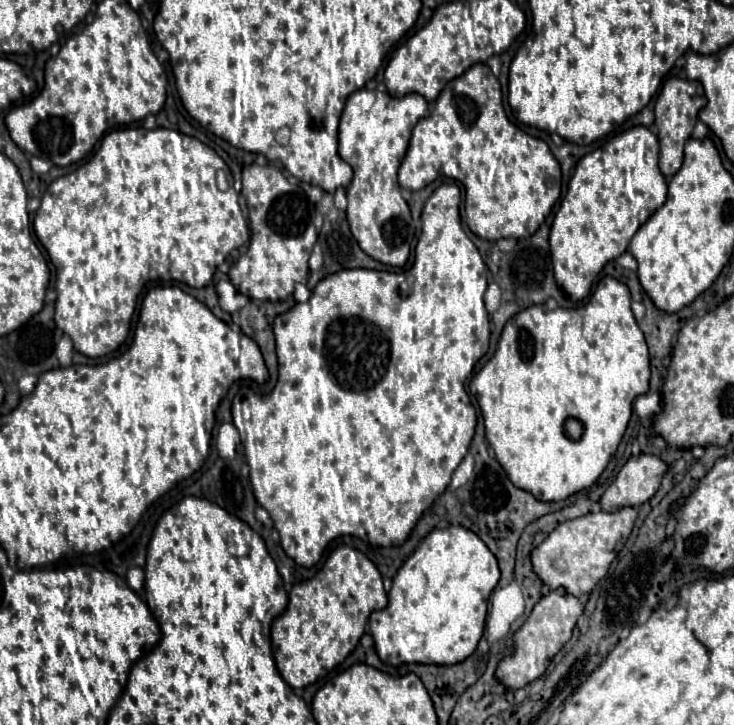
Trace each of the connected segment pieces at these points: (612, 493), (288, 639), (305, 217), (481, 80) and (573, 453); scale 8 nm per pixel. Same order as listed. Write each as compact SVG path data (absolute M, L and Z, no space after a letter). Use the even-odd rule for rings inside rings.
M656 455L630 457L620 469L612 485L602 493L602 511L618 511L622 507L640 507L660 487L660 479L668 465Z
M350 545L332 549L312 579L292 587L286 611L272 623L274 661L284 681L294 689L302 689L326 677L358 645L368 615L374 609L384 609L386 601L380 571L364 553Z
M252 163L242 171L242 195L246 197L246 205L250 209L250 229L252 241L244 255L240 255L228 271L230 281L234 287L244 293L246 297L260 299L260 301L280 301L294 293L296 283L308 281L308 257L316 243L316 227L314 227L314 205L306 199L300 185L292 185L280 169L272 165L256 165Z
M476 63L460 77L448 81L430 115L422 117L412 129L408 151L398 169L398 183L410 191L418 191L432 183L434 171L438 171L442 177L458 179L466 191L464 209L468 229L488 241L498 241L500 237L530 237L542 225L560 197L560 165L550 153L550 147L546 141L532 137L510 123L500 97L500 83L486 63Z
M606 275L598 281L592 297L576 309L562 309L562 307L546 309L544 305L530 305L524 311L516 313L512 319L508 319L504 325L504 331L500 335L500 343L498 343L494 357L472 377L470 393L478 399L478 405L480 405L484 423L486 423L486 439L488 439L490 447L494 449L496 459L506 469L510 481L514 481L514 485L518 485L520 489L530 489L530 493L534 493L534 497L538 497L540 501L560 501L584 487L590 487L602 475L602 471L606 469L610 457L614 455L614 451L626 431L626 425L632 415L632 401L638 395L648 391L648 381L650 381L648 347L644 341L644 333L640 331L640 327L632 315L632 309L630 309L630 291L622 281ZM568 423L574 423L574 425L580 423L580 431L570 431Z

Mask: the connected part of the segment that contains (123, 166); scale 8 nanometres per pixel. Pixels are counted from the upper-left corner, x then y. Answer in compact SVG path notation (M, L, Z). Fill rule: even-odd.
M138 125L138 127L124 127L124 129L116 129L116 131L106 133L98 151L90 157L90 161L80 165L76 171L62 175L50 183L50 187L46 189L46 193L42 197L40 209L36 211L36 217L34 217L34 233L36 233L38 241L44 245L44 249L48 251L52 265L56 267L56 293L58 293L58 297L56 297L56 325L66 335L72 337L76 351L84 353L86 357L102 357L102 355L116 351L120 347L120 343L128 337L130 319L132 319L132 313L136 309L136 299L138 299L140 291L150 281L182 281L190 287L204 287L212 281L216 267L220 263L224 263L228 253L232 249L242 247L248 241L250 229L248 229L248 223L240 211L236 189L228 187L226 191L220 191L216 185L216 173L220 169L230 171L228 165L218 157L218 153L214 149L210 149L208 145L204 145L202 141L198 141L196 137L182 135L174 129L164 129L164 127L146 129L146 127Z

